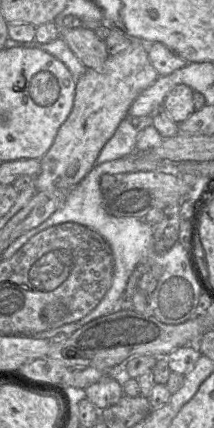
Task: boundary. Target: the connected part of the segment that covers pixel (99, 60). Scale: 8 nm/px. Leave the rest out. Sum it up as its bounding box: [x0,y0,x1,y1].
[60,28,109,69]

